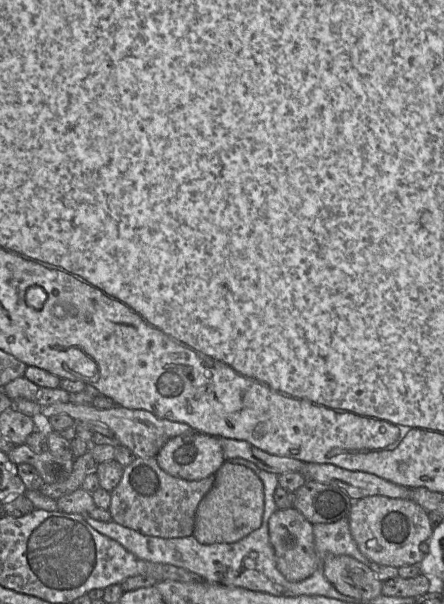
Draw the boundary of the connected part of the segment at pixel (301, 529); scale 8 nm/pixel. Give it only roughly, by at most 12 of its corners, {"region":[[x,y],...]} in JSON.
{"region":[[278,509],[268,532],[278,571],[291,582],[318,568],[313,524]]}

